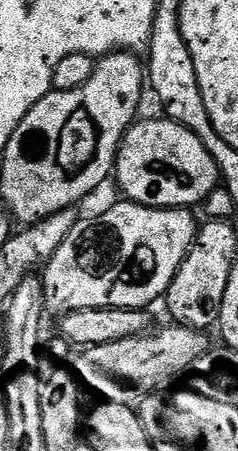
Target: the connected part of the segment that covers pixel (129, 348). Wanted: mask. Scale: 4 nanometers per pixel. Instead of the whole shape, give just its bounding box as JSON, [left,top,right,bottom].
[74,324,210,407]

